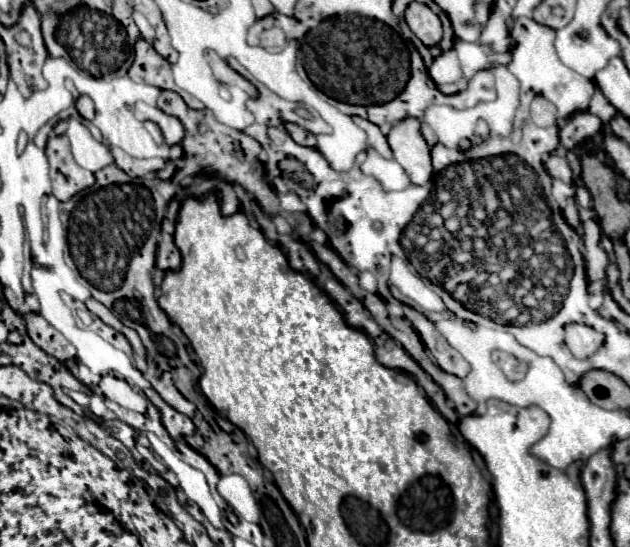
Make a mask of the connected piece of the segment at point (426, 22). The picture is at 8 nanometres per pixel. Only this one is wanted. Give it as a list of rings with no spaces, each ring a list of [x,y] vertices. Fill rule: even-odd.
[[[411,2],[405,10],[405,22],[411,28],[411,32],[429,48],[437,46],[443,34],[441,20],[425,6],[419,2]]]

